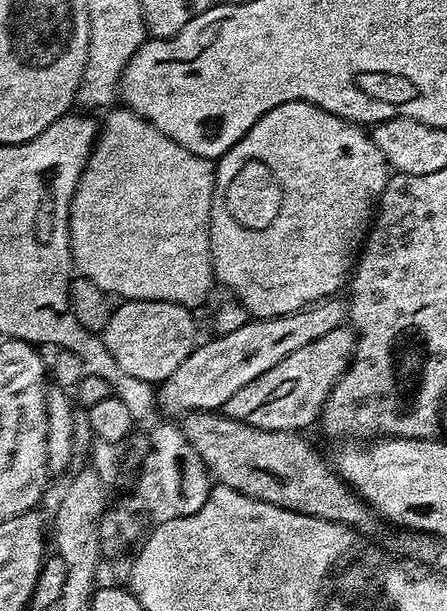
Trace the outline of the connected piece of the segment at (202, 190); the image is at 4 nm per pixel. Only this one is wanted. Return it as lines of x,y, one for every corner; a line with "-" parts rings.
113,109
113,114
99,127
95,147
72,197
68,232
72,235
75,269
120,300
145,298
197,308
214,287
212,249
208,243
212,190
216,187
213,163
194,156
194,152
158,132
158,128
134,111
119,109

